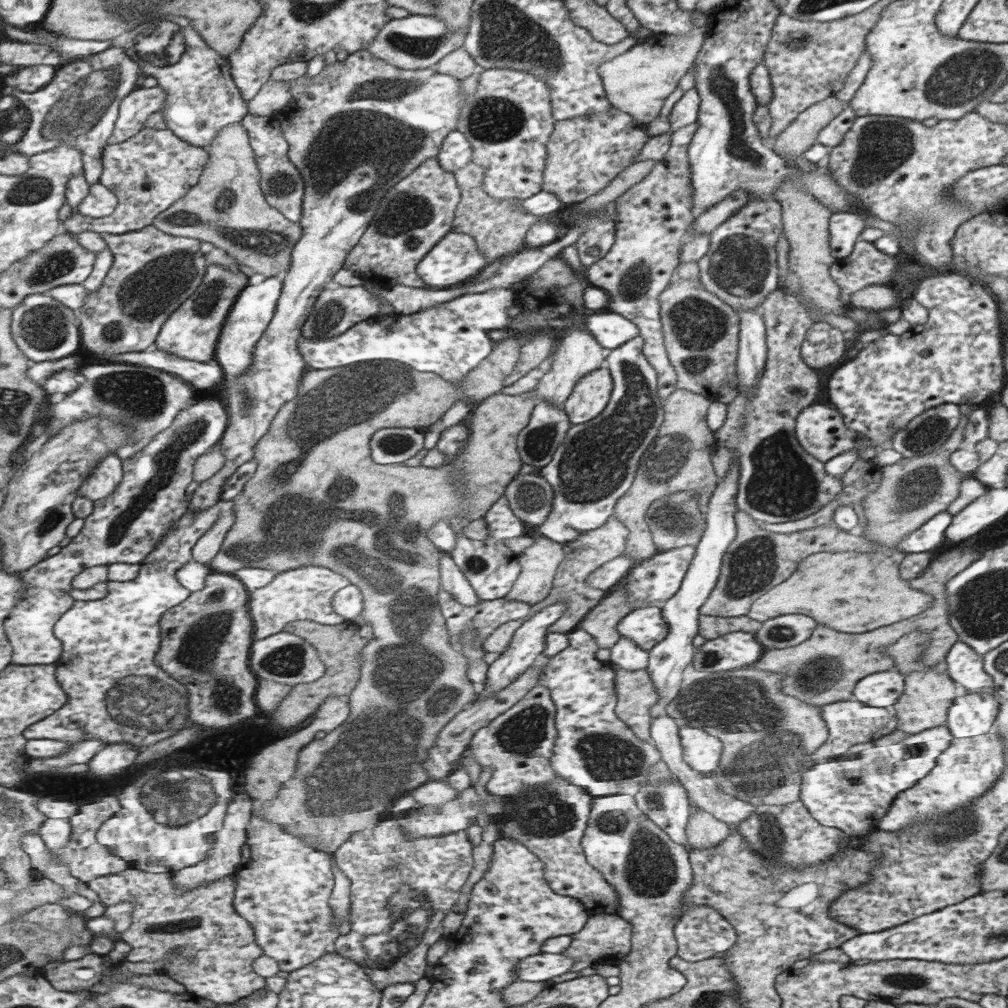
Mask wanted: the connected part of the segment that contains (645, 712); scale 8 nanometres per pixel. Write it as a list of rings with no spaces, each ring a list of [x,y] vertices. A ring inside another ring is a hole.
[[[613,666],[613,688],[617,692],[615,714],[633,730],[641,740],[651,738],[651,708],[659,702],[659,692],[653,686],[649,672],[641,670],[625,670],[621,666]]]

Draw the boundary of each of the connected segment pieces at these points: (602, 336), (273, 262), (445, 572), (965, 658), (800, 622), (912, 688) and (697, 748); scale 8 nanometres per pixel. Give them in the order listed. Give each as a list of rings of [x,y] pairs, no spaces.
[[[605,312],[585,318],[585,330],[607,350],[617,350],[631,338],[639,336],[639,328],[621,314]]]
[[[243,124],[227,126],[209,152],[211,160],[201,182],[181,202],[165,210],[155,226],[171,236],[211,242],[215,248],[233,254],[237,264],[245,266],[247,272],[263,274],[265,278],[283,278],[293,268],[293,250],[303,238],[303,224],[291,222],[281,210],[269,204],[261,186],[261,168],[249,130]]]
[[[449,554],[441,556],[441,588],[459,604],[463,604],[465,608],[479,608],[481,610],[481,602],[475,594],[475,590],[471,588],[471,584],[467,582],[467,578],[463,576],[463,572],[459,570],[459,566],[453,562],[453,558]]]
[[[957,642],[945,658],[947,674],[961,690],[969,694],[995,694],[993,680],[983,670],[983,656],[977,654],[969,644]]]
[[[783,614],[773,620],[767,620],[757,630],[755,638],[767,648],[767,650],[783,650],[789,646],[797,646],[811,638],[813,630],[817,628],[817,622],[811,616],[805,614]]]
[[[929,668],[925,672],[917,674],[907,674],[905,676],[905,694],[897,700],[895,706],[895,720],[897,720],[897,730],[911,734],[923,734],[929,728],[939,728],[945,722],[947,708],[951,708],[955,702],[955,692],[953,692],[953,682],[943,676],[941,672]]]
[[[679,726],[679,738],[683,748],[683,762],[691,772],[711,772],[721,762],[721,740],[711,736],[705,728]]]

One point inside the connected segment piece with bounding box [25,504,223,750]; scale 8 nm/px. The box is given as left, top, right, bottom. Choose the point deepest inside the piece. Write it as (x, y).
(118, 694)

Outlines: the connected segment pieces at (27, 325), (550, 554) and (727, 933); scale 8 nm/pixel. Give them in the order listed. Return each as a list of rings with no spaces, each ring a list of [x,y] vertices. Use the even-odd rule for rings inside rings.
[[[31,294],[25,302],[15,308],[13,314],[13,338],[17,340],[19,348],[35,360],[35,364],[47,360],[59,360],[63,356],[71,356],[83,346],[81,336],[81,322],[77,312],[59,302],[51,294]]]
[[[543,536],[535,538],[533,544],[519,554],[521,574],[505,598],[521,600],[531,606],[543,602],[553,588],[553,578],[563,556],[563,544]]]
[[[693,906],[681,914],[675,926],[677,958],[699,962],[727,952],[737,944],[735,928],[709,906]]]

